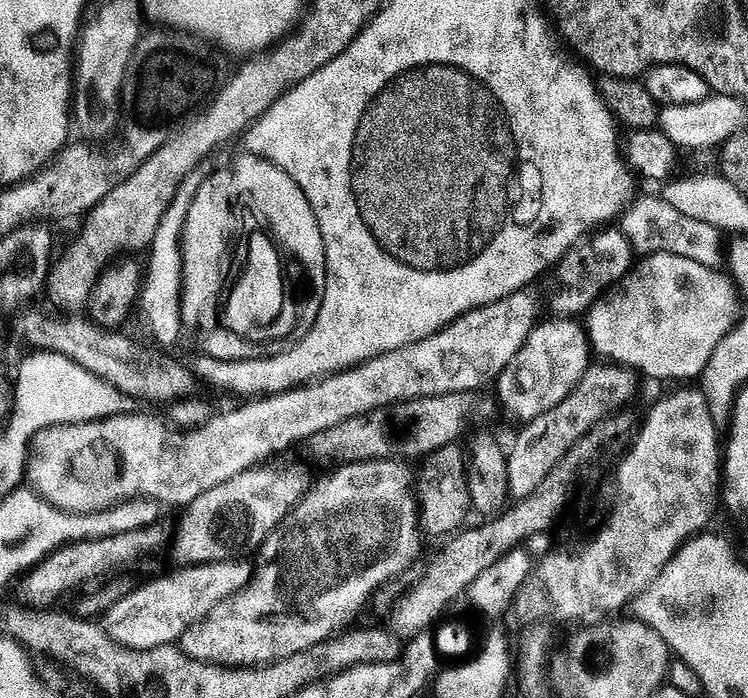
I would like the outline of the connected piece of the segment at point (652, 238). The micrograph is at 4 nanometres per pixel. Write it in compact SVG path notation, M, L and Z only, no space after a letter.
M659 195L639 200L622 216L622 231L625 238L632 243L632 251L637 257L674 254L678 258L690 258L690 262L698 262L707 268L720 270L725 267L726 240L718 229L706 226L706 222L698 222L695 218L686 218L686 214L674 210L674 206L670 206L670 202Z

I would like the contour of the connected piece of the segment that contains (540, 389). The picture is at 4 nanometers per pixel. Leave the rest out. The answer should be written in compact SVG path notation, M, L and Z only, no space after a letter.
M576 318L555 319L537 323L514 362L498 381L505 406L521 422L529 422L543 412L554 410L579 386L580 380L593 363L594 349L585 325Z

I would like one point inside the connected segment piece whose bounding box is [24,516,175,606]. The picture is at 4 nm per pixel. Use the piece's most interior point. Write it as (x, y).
(74, 564)

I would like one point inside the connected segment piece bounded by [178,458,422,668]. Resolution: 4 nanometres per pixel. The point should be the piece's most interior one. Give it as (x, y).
(355, 531)

